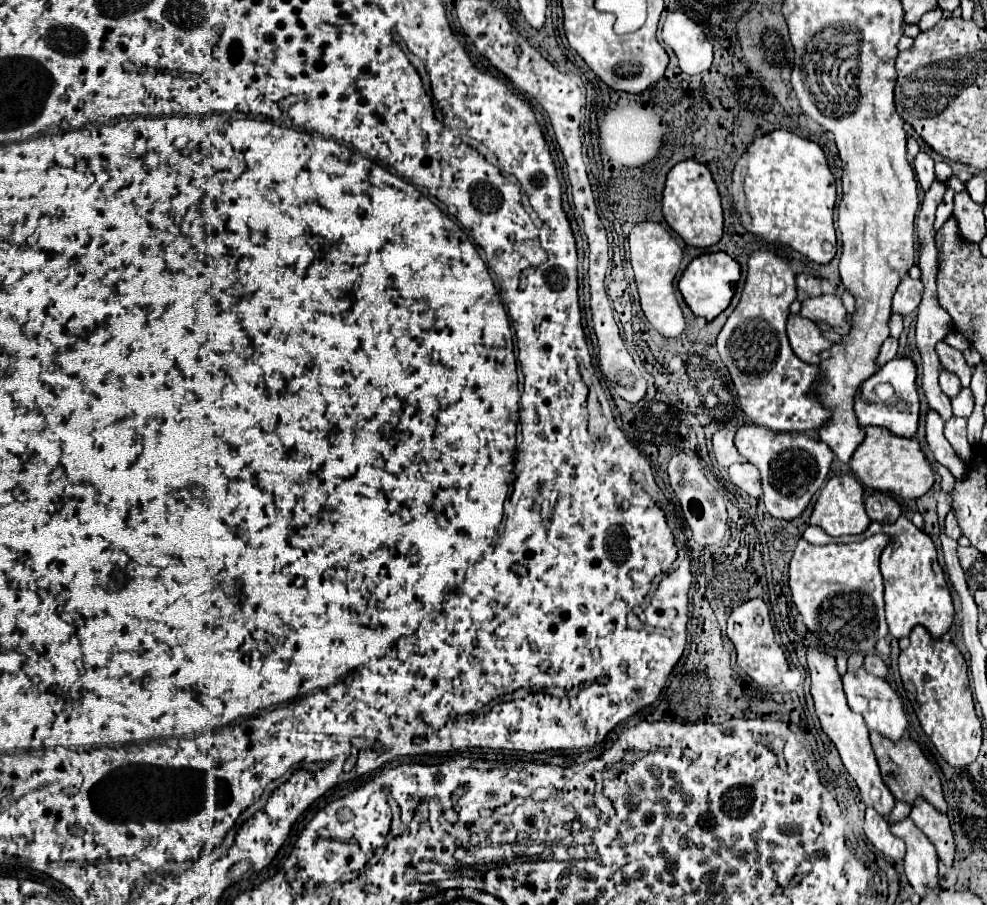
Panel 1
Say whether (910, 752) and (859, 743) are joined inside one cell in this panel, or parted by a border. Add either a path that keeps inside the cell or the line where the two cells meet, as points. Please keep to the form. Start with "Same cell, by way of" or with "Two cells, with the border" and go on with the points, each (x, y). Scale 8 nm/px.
Two cells, with the border (870, 732), (870, 741), (882, 779), (890, 793), (895, 797), (895, 801)

